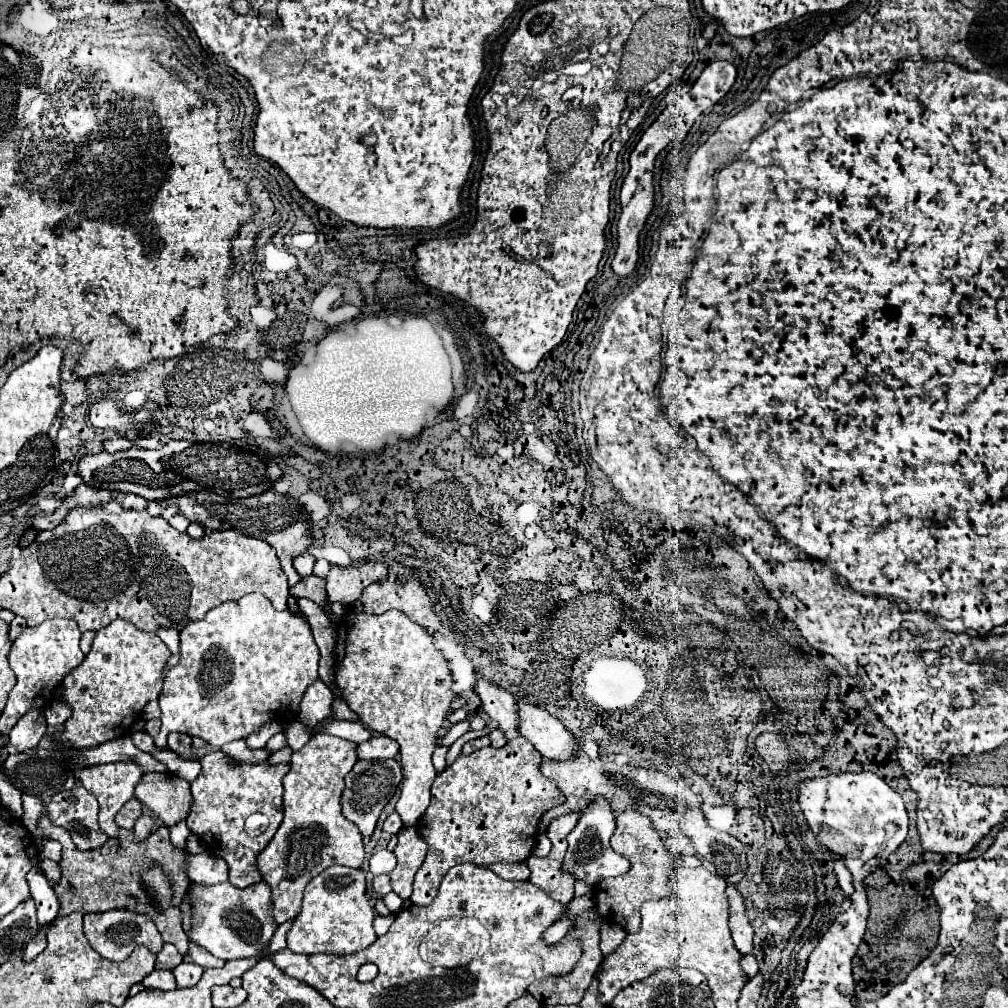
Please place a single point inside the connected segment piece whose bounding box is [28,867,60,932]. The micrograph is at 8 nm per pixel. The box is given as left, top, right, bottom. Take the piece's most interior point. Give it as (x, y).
(44, 897)

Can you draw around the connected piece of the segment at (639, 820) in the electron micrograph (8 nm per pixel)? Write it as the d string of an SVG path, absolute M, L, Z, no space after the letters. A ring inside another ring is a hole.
M624 811L616 815L616 829L610 839L612 849L618 855L624 855L630 861L630 871L618 877L604 879L594 887L596 893L596 911L604 917L612 917L628 933L638 931L640 927L640 905L646 899L656 899L666 895L666 877L674 867L678 867L678 853L670 853L662 845L662 833L650 827L650 819L638 811Z

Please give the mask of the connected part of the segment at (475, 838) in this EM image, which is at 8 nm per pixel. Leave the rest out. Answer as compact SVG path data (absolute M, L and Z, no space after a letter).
M516 737L510 739L504 747L482 747L470 755L460 755L450 767L444 769L432 783L432 803L426 813L418 819L418 833L428 843L428 855L414 877L414 905L428 905L434 901L438 893L438 885L442 875L458 863L476 863L480 867L490 867L494 863L520 863L526 861L536 843L536 825L540 817L552 809L562 805L566 799L558 787L546 779L540 771L542 755L534 749L528 739Z

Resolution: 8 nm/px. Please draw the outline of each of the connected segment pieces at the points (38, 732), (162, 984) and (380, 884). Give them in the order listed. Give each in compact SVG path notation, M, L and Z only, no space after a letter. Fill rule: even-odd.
M34 709L30 715L24 715L14 729L10 731L10 745L16 747L16 751L28 751L34 749L44 735L44 711Z
M152 971L152 973L142 981L142 985L144 985L144 987L152 987L152 989L162 989L162 991L176 989L172 971Z
M376 875L376 877L372 879L372 889L374 889L378 895L390 893L390 891L392 891L392 887L390 887L390 877L388 877L388 875Z

